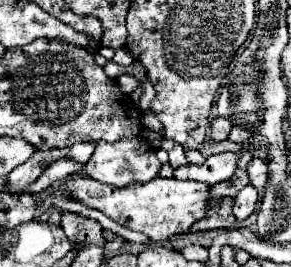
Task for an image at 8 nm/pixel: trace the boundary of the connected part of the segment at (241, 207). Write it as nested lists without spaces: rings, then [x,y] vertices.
[[[246,185],[246,187],[234,197],[234,207],[232,207],[232,211],[234,211],[236,219],[238,219],[238,221],[246,219],[246,217],[254,211],[256,201],[258,201],[258,191],[256,191],[252,185]]]

